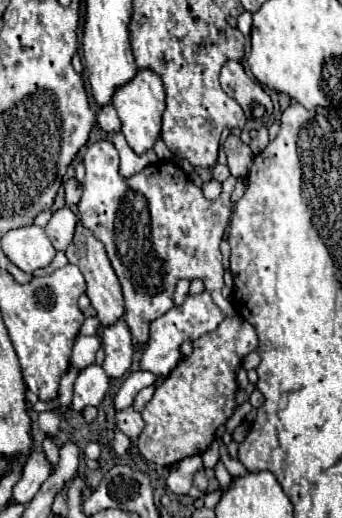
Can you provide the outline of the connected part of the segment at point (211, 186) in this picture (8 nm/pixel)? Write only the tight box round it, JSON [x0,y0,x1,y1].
[202,179,222,201]

